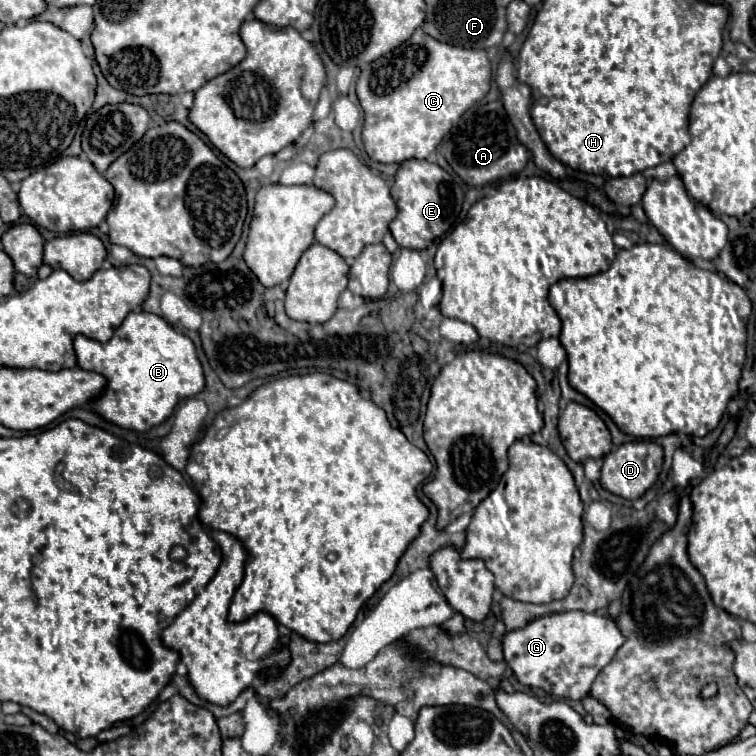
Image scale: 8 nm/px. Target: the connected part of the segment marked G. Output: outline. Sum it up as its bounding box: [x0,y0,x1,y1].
[502,610,624,700]

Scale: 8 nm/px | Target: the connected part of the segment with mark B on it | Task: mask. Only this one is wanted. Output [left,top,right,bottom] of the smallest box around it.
[74,312,204,432]

